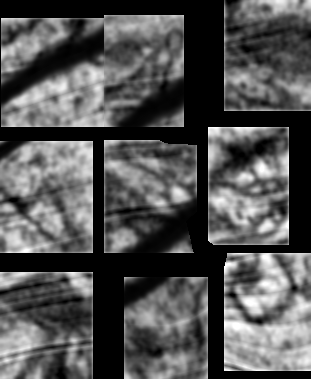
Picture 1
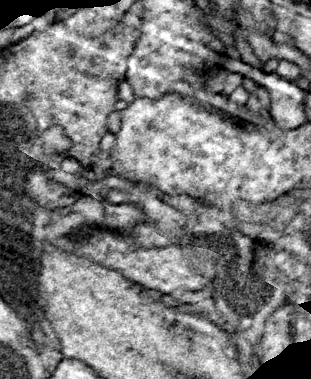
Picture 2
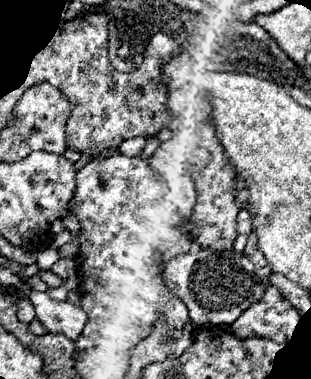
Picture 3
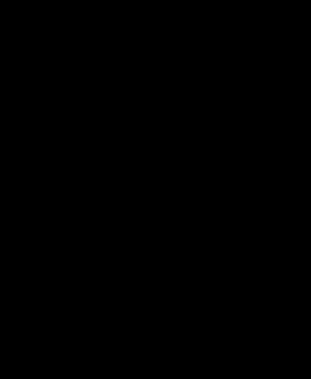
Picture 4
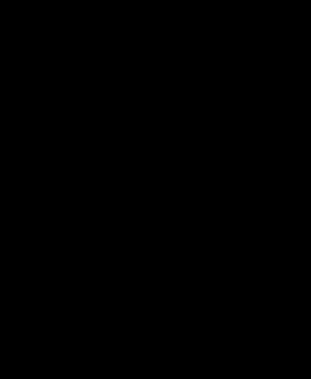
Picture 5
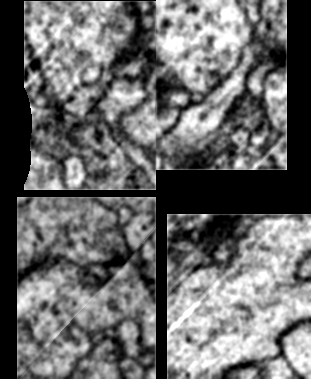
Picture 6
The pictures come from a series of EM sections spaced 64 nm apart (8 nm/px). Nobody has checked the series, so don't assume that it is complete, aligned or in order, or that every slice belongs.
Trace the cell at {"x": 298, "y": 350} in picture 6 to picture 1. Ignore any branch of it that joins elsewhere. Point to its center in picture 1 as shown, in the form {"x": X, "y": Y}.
{"x": 256, "y": 289}

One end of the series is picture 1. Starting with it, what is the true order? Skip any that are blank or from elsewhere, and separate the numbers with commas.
1, 2, 3, 6

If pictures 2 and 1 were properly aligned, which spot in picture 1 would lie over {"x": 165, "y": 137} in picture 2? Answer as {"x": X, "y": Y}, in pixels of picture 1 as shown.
{"x": 68, "y": 105}

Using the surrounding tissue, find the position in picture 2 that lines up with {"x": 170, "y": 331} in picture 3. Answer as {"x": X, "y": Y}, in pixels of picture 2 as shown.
{"x": 266, "y": 220}

